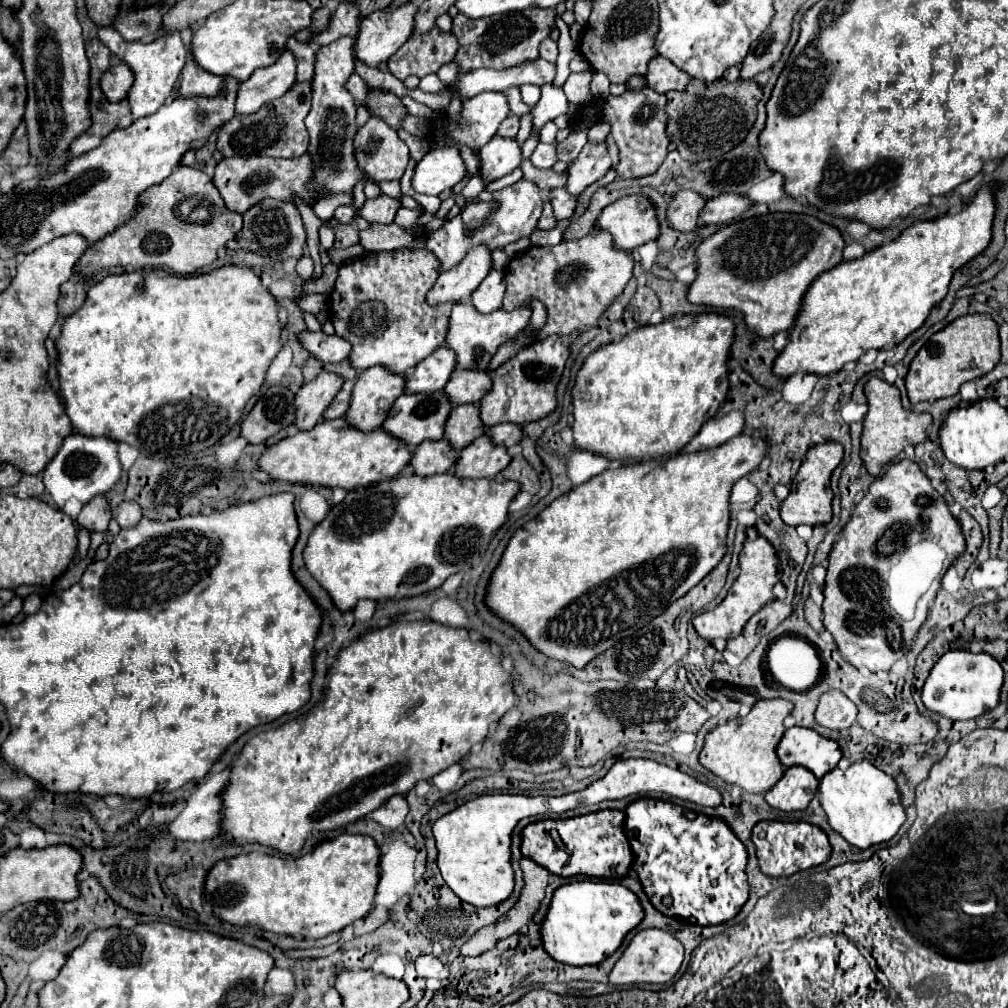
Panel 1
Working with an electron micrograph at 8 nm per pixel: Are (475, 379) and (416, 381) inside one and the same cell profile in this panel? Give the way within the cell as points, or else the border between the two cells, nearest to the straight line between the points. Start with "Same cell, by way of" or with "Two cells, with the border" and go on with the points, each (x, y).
Two cells, with the border (444, 390), (445, 386), (447, 385), (447, 382), (449, 382), (449, 380), (451, 379), (451, 374), (453, 374), (453, 372), (456, 372), (457, 367)

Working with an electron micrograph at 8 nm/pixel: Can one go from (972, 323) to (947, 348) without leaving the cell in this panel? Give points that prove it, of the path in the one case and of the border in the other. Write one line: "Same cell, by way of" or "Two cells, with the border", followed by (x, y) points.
Same cell, by way of (966, 331)

